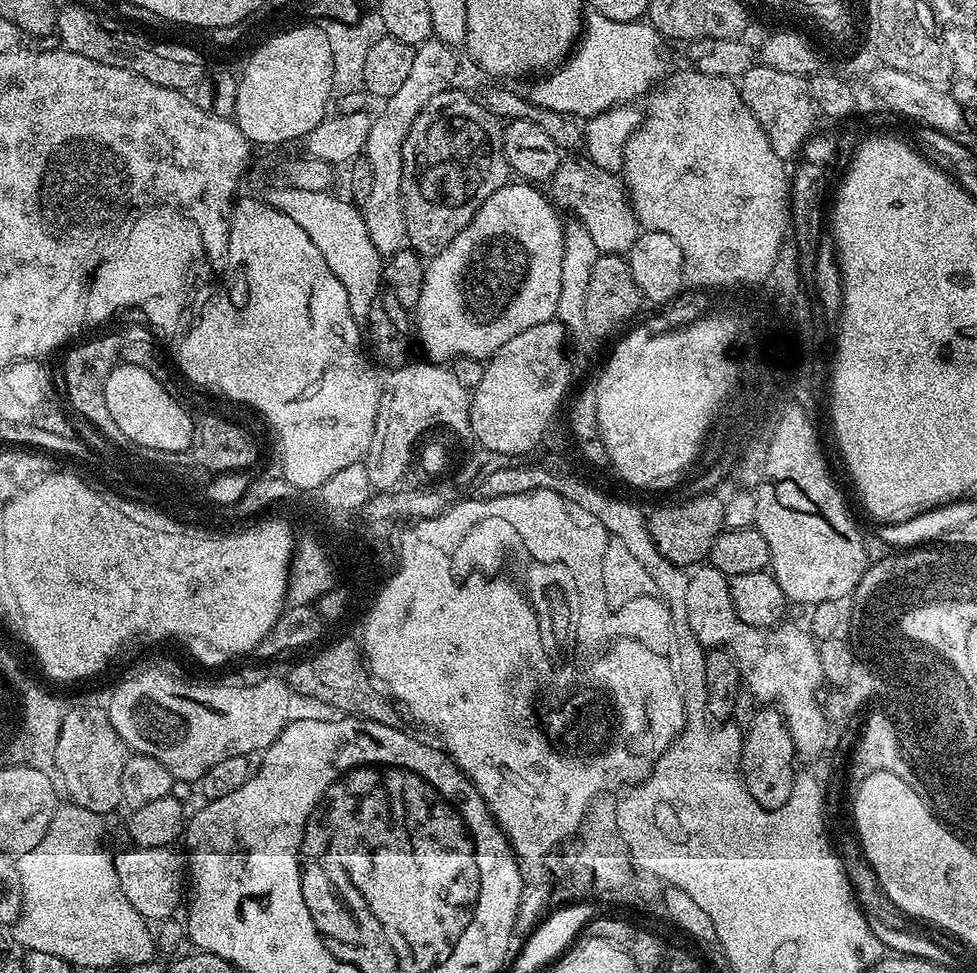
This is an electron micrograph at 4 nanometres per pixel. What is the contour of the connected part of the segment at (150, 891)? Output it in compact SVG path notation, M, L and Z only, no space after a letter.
M129 847L115 855L115 870L130 904L150 922L162 922L176 914L188 882L188 868L185 857L173 847Z

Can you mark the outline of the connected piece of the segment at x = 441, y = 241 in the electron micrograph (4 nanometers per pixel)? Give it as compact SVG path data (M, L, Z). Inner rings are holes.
M457 90L439 92L414 118L410 134L404 143L402 158L402 194L406 214L406 234L411 251L421 258L438 255L474 218L474 214L494 194L494 190L509 183L510 169L504 153L502 120L479 99Z

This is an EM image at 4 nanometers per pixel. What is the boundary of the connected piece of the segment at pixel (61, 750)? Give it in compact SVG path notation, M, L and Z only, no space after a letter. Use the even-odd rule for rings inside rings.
M100 708L68 710L58 737L55 766L64 771L63 791L73 805L91 812L109 814L122 804L122 766L126 766L130 749L114 730L107 711Z

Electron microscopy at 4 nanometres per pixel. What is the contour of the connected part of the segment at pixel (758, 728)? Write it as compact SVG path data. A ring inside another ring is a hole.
M757 711L754 722L743 731L744 752L740 755L740 770L744 777L744 785L748 793L764 808L778 808L790 798L790 790L798 775L796 760L798 753L790 738L790 730L786 726L784 716L766 718Z

